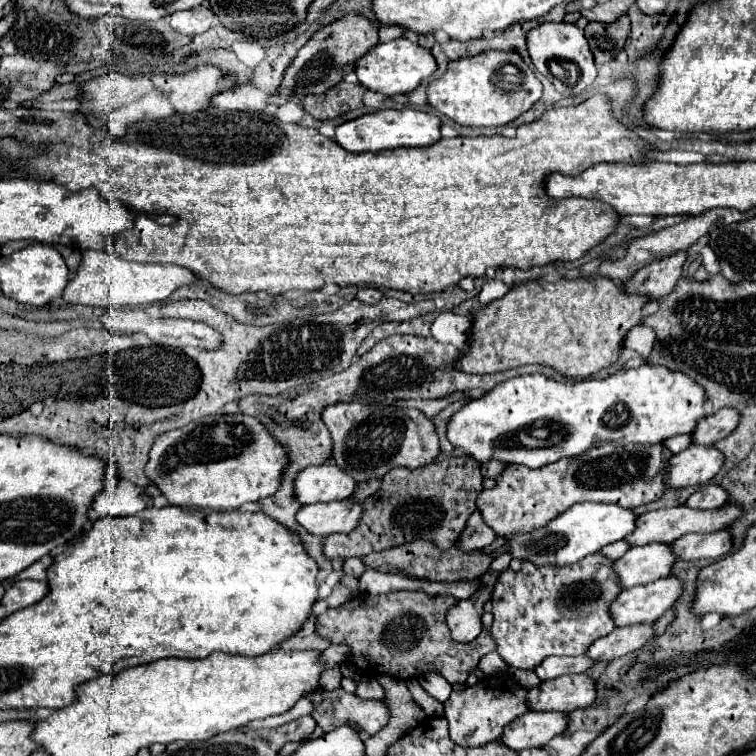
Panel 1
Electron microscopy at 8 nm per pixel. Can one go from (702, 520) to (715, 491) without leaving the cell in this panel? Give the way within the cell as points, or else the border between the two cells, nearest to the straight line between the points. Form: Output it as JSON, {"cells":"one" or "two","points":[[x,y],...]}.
{"cells":"two","points":[[685,505],[687,505],[687,507],[692,507],[693,509],[713,510],[721,508],[723,505],[726,505],[729,502]]}

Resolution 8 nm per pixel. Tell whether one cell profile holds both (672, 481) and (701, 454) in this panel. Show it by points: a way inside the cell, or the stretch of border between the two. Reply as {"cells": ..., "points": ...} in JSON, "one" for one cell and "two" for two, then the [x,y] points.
{"cells":"one","points":[[693,464]]}

